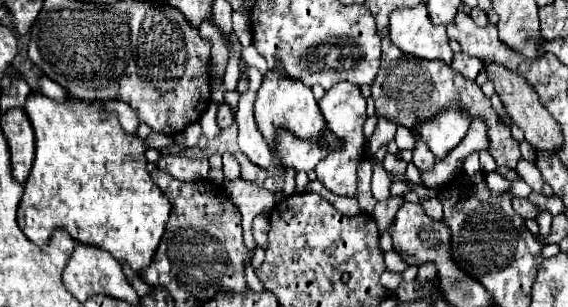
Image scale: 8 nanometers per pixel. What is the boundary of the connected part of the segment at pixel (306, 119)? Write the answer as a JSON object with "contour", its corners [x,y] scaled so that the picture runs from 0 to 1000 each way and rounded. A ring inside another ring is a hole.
{"contour":[[[488,225],[470,238],[470,251],[463,257],[463,277],[452,303],[452,329],[449,329],[449,394],[452,394],[452,420],[460,427],[460,440],[467,446],[477,498],[481,498],[481,531],[488,550],[502,557],[505,544],[498,544],[488,492],[484,492],[484,440],[488,420],[502,420],[509,433],[516,433],[526,453],[540,453],[540,459],[562,459],[572,440],[572,388],[558,349],[558,329],[551,316],[548,283],[505,257],[498,251]]]}

